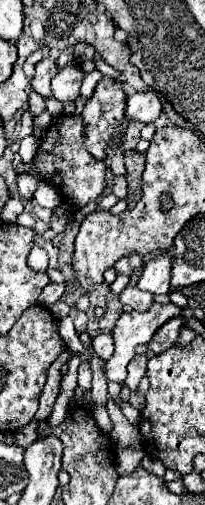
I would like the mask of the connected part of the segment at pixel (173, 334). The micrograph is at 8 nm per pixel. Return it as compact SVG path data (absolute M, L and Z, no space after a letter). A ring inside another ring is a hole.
M178 316L178 318L172 318L168 324L164 324L164 326L156 332L156 336L150 340L148 348L150 348L154 354L166 352L170 346L176 344L176 340L178 340L178 336L180 336L182 324L184 324L184 318L180 318L180 316Z

